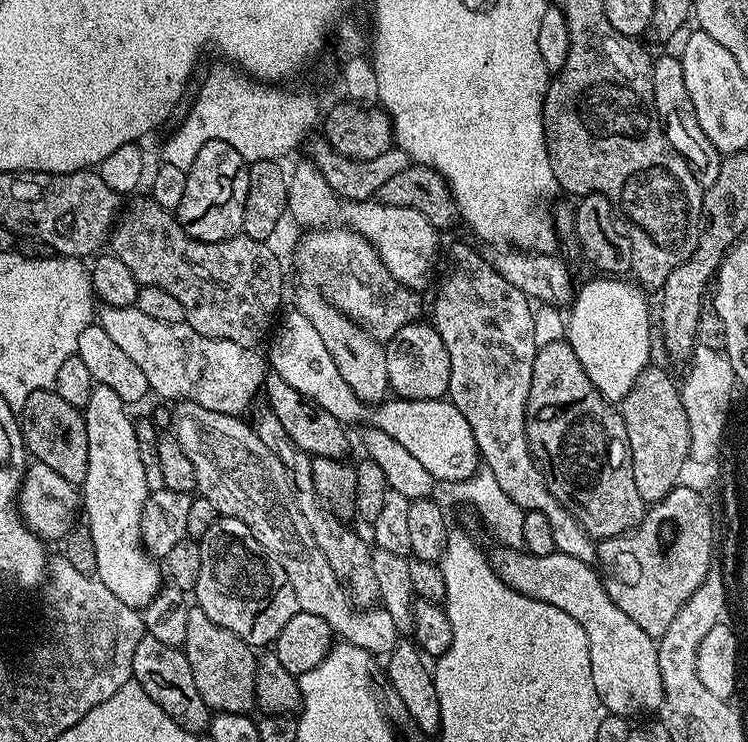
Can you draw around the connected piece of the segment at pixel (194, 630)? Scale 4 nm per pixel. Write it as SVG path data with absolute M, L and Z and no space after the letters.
M192 606L186 614L186 638L182 647L186 662L190 662L190 670L194 674L194 686L198 686L198 694L202 694L202 702L206 702L209 710L213 713L248 714L256 708L254 678L257 653L246 642L242 642L242 638L210 622L200 608Z

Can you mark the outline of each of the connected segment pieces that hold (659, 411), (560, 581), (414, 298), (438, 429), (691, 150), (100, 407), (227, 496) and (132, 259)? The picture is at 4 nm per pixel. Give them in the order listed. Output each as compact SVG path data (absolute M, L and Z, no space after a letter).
M649 366L634 382L626 398L619 401L618 411L624 419L626 438L628 439L628 453L634 470L634 486L638 486L638 494L642 494L645 505L651 506L666 498L673 488L681 483L680 475L684 472L684 464L689 463L690 426L686 422L686 410L680 401L680 389L677 381L672 381L660 368Z
M512 546L496 547L500 548L490 552L490 561L493 572L503 584L518 594L557 608L586 630L594 690L598 690L598 698L605 709L613 716L625 718L640 716L643 712L655 713L664 697L662 674L658 674L657 641L610 602L610 594L606 594L599 571L582 562L582 558L570 558L570 554L555 551L535 556L527 550L515 552L517 549Z
M329 226L305 231L292 260L303 283L317 288L342 314L365 328L375 340L386 342L404 324L421 319L420 296L388 273L370 241L348 226Z
M286 312L277 319L271 331L270 352L267 352L266 358L271 371L276 372L289 386L294 386L298 394L322 406L326 414L334 414L334 418L338 418L345 426L368 423L368 426L382 430L382 434L390 434L394 442L403 446L421 466L426 466L433 481L469 480L478 471L482 461L474 434L466 418L462 418L458 406L454 406L451 400L388 398L375 407L363 404L350 386L346 386L342 374L338 374L338 366L334 366L334 358L330 358L314 325L301 312Z
M657 55L652 62L652 81L654 82L654 106L670 146L674 146L677 154L690 166L701 188L708 188L718 179L718 166L722 153L716 149L714 142L710 142L710 138L706 138L702 125L698 122L698 114L694 114L694 102L690 102L690 94L686 90L686 77L682 74L680 57Z
M96 384L90 394L90 402L83 408L86 422L86 446L88 447L88 465L86 478L82 485L82 512L88 515L86 526L90 530L90 538L94 538L94 551L98 557L96 576L118 598L118 602L126 602L126 606L143 610L148 603L159 594L162 587L162 568L144 548L144 539L140 533L142 526L142 506L146 506L148 487L146 473L142 471L142 458L138 454L138 438L133 417L128 417L129 409L110 390L110 386Z
M181 400L171 409L170 428L194 466L199 495L209 500L220 516L246 522L250 534L258 538L269 557L279 561L290 578L300 611L318 614L343 643L358 646L376 658L387 657L398 639L393 619L384 607L359 609L349 600L348 591L330 570L326 554L318 550L310 530L306 530L306 522L302 522L302 514L298 514L298 506L294 506L282 462L258 438L251 423L239 416L206 410L198 402Z
M151 198L136 200L129 208L127 205L110 237L111 255L126 262L130 274L134 274L141 286L158 286L158 290L166 290L174 298L178 298L178 302L182 302L185 324L189 324L195 332L206 338L234 342L243 348L256 348L259 340L263 336L264 340L269 335L281 311L280 295L284 292L284 272L280 269L279 258L268 247L265 241L251 240L243 234L231 236L229 240L217 244L198 242L190 238L186 230L182 230L169 209L158 206L158 202Z

